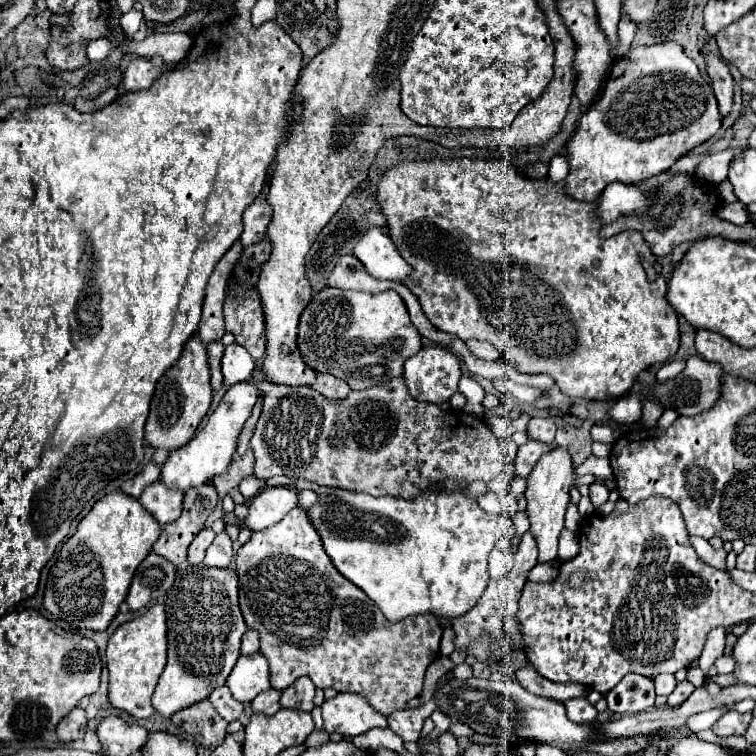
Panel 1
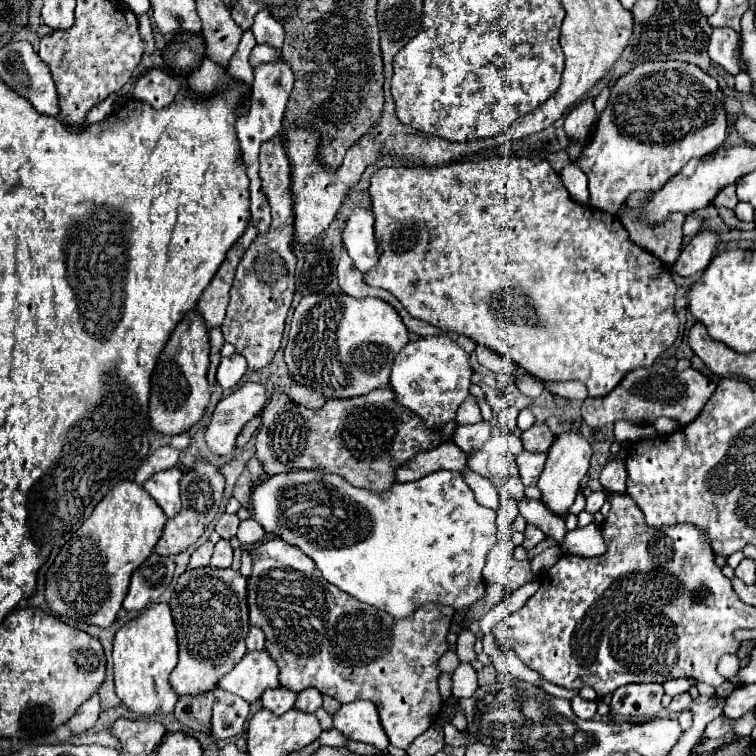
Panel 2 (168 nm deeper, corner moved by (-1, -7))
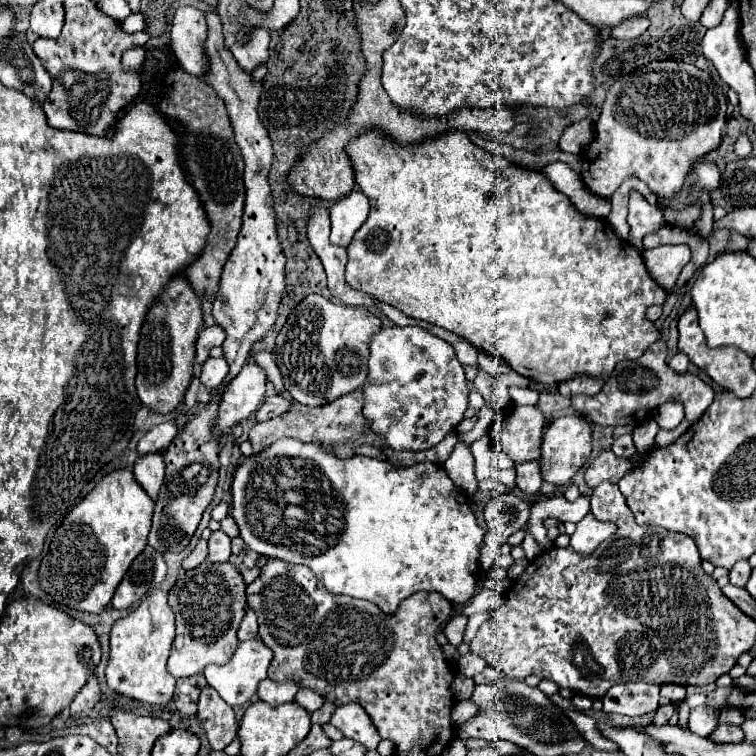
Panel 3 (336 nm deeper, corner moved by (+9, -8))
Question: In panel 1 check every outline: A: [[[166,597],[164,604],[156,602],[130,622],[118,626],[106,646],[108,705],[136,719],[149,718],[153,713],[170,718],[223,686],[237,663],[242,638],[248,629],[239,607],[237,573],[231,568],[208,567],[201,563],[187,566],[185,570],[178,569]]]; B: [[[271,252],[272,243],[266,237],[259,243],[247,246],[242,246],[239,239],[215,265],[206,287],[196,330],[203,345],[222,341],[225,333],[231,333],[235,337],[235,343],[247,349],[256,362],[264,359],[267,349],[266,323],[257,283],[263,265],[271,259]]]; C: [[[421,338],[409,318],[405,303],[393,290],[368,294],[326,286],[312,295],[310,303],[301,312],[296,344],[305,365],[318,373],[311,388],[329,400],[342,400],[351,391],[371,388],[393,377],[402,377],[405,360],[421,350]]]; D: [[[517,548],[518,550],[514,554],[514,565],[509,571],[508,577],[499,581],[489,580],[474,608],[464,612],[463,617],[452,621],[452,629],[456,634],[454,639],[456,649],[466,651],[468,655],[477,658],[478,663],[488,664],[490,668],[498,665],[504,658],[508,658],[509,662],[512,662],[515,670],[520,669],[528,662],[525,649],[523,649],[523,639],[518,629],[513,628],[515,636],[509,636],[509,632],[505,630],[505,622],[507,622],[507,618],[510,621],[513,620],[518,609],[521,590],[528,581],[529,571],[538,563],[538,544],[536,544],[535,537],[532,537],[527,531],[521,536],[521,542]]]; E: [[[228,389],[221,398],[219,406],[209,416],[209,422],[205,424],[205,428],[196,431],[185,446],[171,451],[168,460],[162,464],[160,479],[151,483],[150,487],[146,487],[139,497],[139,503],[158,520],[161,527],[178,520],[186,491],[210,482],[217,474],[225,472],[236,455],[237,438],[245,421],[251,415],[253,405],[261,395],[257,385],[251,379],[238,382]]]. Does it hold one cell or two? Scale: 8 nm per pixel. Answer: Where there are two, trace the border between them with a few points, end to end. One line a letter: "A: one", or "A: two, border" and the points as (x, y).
A: two, border (164, 604), (167, 628), (167, 657), (151, 697), (151, 703), (156, 712)
B: two, border (244, 246), (235, 260), (226, 281), (225, 297), (222, 306), (224, 330), (226, 332)
C: two, border (318, 373), (331, 373), (343, 379), (352, 390)
D: one
E: two, border (160, 479), (169, 488), (177, 489), (183, 493)

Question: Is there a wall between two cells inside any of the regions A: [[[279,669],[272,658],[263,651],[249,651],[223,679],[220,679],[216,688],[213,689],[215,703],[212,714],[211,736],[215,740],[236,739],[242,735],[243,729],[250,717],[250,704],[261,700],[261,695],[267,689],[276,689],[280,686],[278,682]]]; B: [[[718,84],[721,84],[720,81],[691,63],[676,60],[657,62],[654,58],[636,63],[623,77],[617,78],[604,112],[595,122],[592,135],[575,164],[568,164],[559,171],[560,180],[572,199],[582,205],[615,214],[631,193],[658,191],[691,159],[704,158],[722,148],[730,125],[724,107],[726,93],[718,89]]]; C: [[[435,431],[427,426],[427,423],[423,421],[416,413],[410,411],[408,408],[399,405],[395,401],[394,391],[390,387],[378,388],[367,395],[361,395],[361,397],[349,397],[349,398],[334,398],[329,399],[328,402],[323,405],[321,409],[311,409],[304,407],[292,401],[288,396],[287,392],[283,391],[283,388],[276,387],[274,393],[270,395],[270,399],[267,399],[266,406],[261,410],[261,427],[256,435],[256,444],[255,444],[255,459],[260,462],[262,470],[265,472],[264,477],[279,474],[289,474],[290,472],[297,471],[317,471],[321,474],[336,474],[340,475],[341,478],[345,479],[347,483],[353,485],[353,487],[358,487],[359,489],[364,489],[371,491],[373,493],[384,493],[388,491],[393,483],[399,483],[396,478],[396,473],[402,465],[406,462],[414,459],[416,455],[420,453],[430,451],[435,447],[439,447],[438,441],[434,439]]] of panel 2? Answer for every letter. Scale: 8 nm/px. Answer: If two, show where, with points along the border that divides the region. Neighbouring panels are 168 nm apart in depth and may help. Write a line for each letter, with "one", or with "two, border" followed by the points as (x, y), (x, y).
A: two, border (217, 686), (240, 696), (249, 704)
B: two, border (575, 163), (586, 177), (589, 204)
C: one

